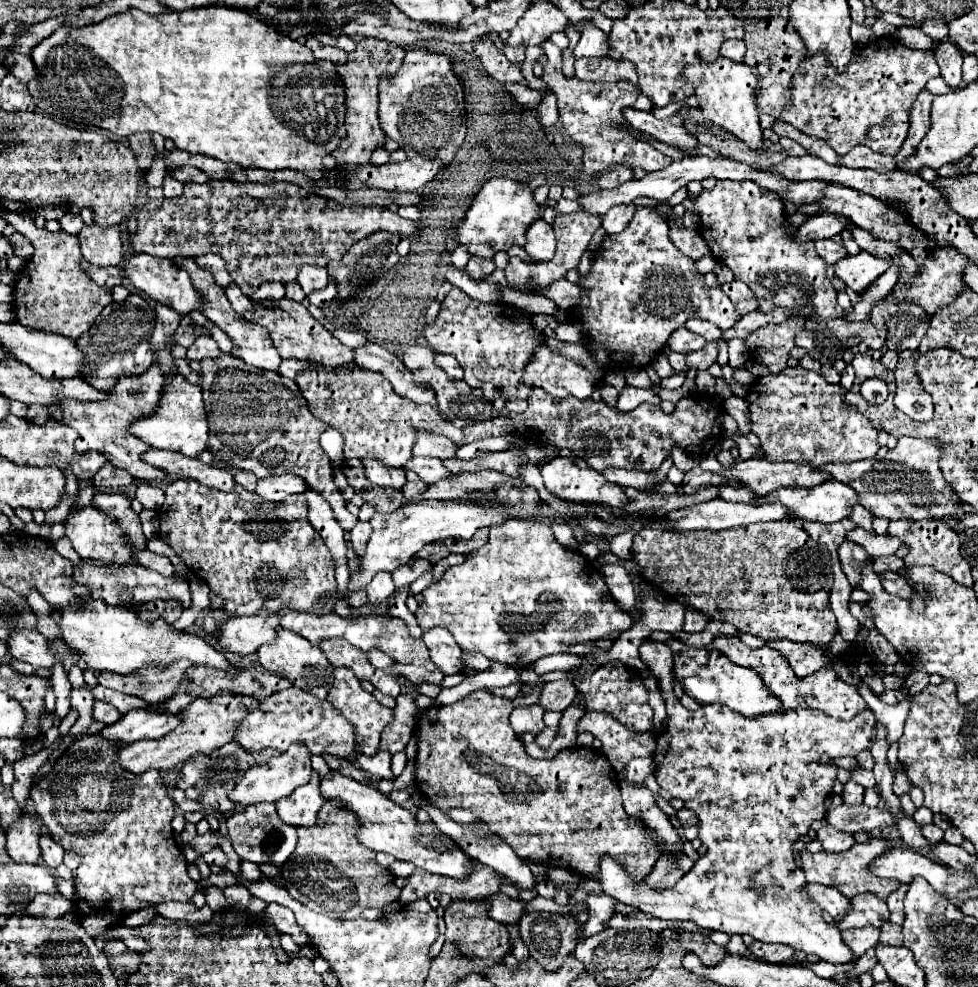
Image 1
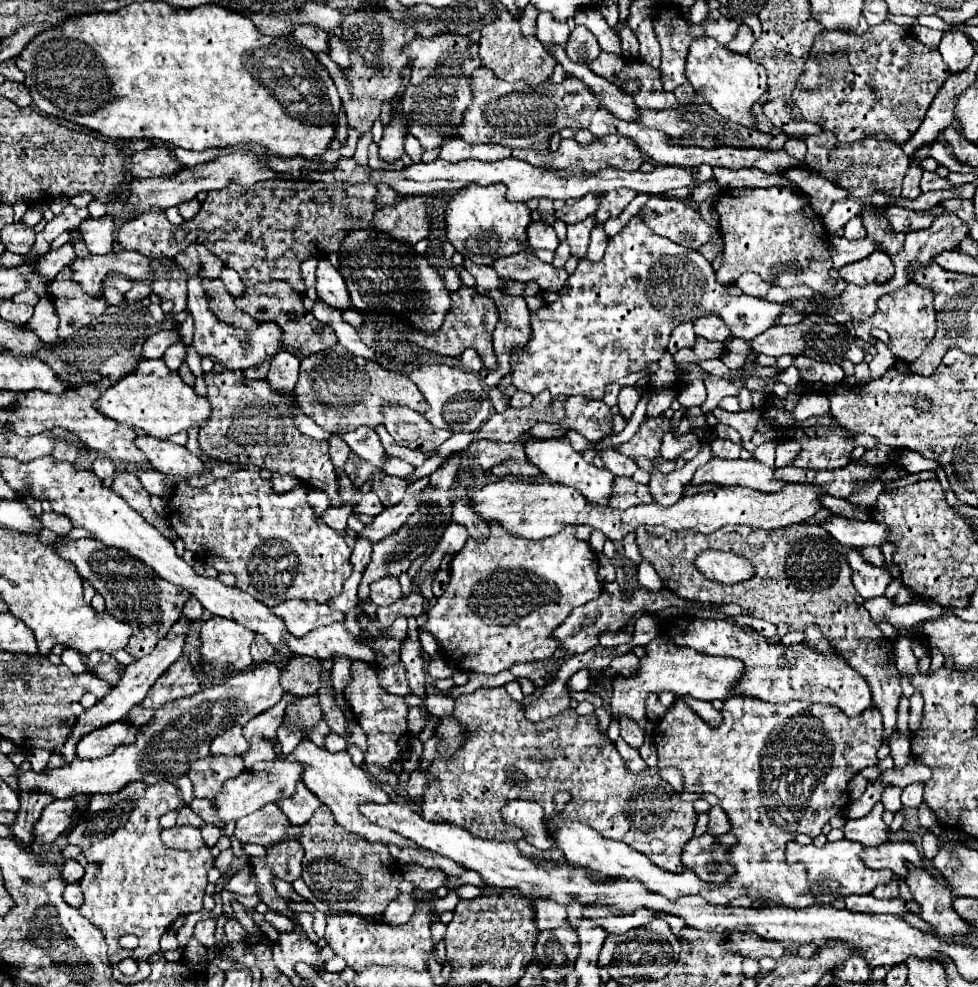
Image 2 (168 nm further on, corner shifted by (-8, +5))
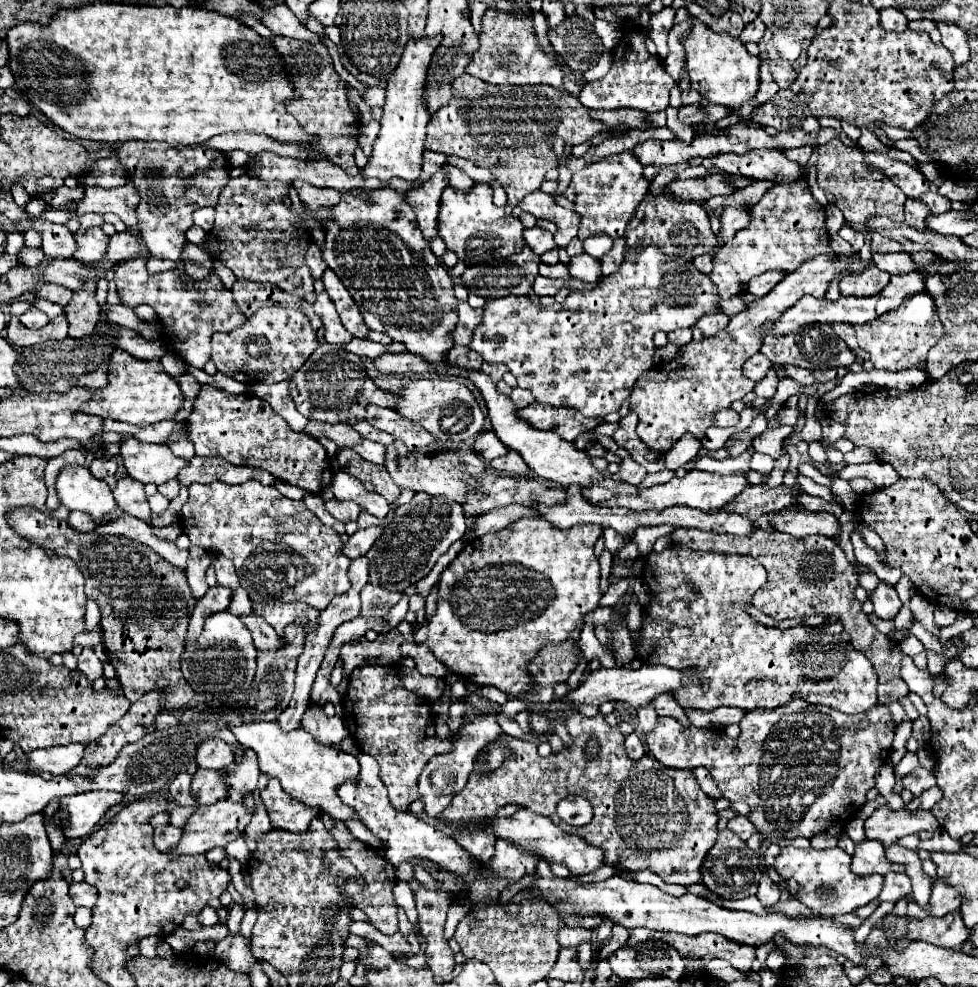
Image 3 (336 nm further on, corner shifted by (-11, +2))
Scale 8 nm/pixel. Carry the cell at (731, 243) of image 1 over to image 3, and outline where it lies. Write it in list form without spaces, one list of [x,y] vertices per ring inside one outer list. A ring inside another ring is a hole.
[[[799,179],[793,183],[783,183],[771,187],[763,199],[751,207],[753,219],[747,229],[741,229],[721,251],[713,257],[713,271],[709,275],[711,283],[717,287],[721,299],[731,299],[745,291],[751,277],[761,275],[771,269],[781,269],[783,273],[793,273],[807,259],[829,251],[829,235],[825,229],[825,209],[811,195],[807,181]]]

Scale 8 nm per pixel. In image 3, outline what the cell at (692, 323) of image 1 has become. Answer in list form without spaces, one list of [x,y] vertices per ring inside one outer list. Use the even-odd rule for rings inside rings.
[[[713,313],[713,315],[703,315],[699,321],[697,321],[697,327],[703,331],[705,337],[711,337],[719,331],[723,331],[729,323],[729,317],[723,315],[723,313]]]

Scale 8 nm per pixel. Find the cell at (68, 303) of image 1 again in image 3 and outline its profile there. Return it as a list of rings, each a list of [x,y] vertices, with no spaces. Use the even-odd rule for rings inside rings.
[[[88,280],[79,290],[73,292],[69,305],[65,305],[65,317],[69,321],[69,337],[79,339],[93,333],[99,317],[99,303],[95,299],[95,291],[96,283]]]

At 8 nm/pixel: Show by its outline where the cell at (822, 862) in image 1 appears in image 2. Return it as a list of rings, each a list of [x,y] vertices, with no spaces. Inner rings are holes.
[[[838,840],[838,842],[826,842],[822,848],[816,848],[814,844],[802,846],[798,842],[788,842],[786,846],[786,862],[802,862],[808,870],[810,876],[810,886],[814,886],[814,894],[818,892],[818,898],[822,904],[830,904],[838,896],[848,896],[848,894],[870,894],[874,886],[886,884],[892,880],[894,872],[892,870],[870,870],[864,866],[860,852],[864,846],[860,842],[850,842],[850,840]]]

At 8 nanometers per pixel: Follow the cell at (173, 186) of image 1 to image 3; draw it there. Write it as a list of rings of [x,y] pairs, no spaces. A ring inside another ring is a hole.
[[[199,209],[193,213],[195,225],[199,225],[203,231],[211,231],[213,229],[213,219],[215,219],[215,211],[213,209]]]

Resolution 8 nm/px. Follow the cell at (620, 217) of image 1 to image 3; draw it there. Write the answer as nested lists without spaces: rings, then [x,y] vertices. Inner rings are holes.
[[[631,151],[603,157],[573,175],[571,185],[563,195],[575,203],[575,213],[581,217],[577,237],[585,241],[591,235],[605,233],[611,239],[623,237],[627,223],[633,219],[637,205],[645,199],[649,191],[649,181],[643,175],[643,167]]]

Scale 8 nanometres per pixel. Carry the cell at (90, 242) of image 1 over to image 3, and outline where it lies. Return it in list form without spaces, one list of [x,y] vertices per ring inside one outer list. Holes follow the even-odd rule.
[[[91,227],[91,229],[79,229],[75,235],[77,251],[75,259],[81,263],[97,263],[105,257],[105,245],[109,243],[109,237],[103,233],[101,227]]]

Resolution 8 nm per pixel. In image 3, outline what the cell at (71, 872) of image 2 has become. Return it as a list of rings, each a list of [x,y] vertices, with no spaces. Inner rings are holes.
[[[85,881],[81,883],[71,883],[71,899],[75,903],[75,907],[87,907],[93,909],[95,901],[97,901],[97,889],[87,885]]]

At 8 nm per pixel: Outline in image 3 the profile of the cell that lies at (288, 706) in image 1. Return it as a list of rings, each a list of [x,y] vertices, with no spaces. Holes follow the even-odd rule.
[[[205,739],[195,751],[195,763],[203,769],[223,769],[235,761],[235,751],[221,739]]]

